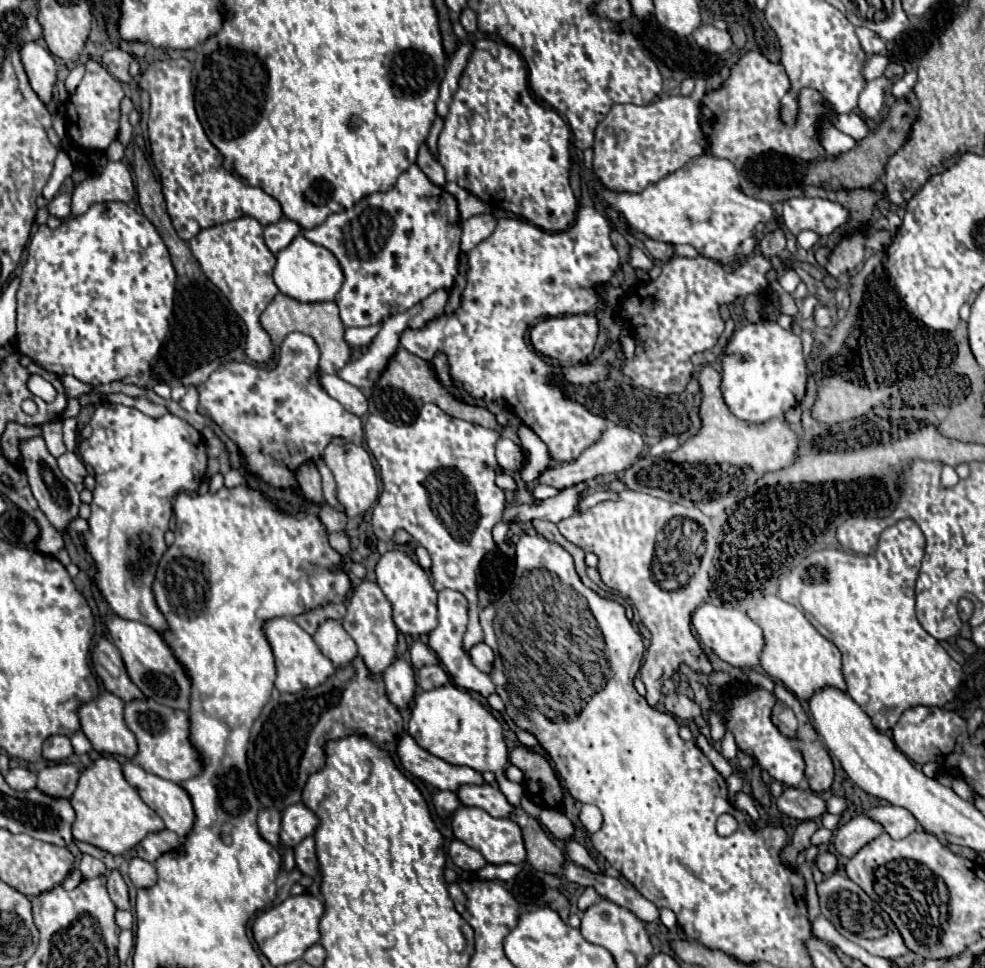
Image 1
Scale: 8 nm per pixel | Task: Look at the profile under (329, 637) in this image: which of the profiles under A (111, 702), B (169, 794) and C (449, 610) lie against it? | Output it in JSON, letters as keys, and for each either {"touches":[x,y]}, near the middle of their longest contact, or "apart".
{"A":"apart","B":"apart","C":"apart"}

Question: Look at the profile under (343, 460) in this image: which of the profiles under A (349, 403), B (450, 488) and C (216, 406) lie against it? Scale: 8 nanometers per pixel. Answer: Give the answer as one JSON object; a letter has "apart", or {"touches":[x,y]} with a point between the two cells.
{"A":"apart","B":{"touches":[377,472]},"C":{"touches":[343,440]}}

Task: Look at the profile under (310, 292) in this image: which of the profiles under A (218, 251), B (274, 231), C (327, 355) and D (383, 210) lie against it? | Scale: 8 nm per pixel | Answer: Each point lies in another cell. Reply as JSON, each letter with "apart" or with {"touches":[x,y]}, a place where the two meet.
{"A":{"touches":[272,275]},"B":{"touches":[287,245]},"C":{"touches":[304,302]},"D":{"touches":[333,256]}}

